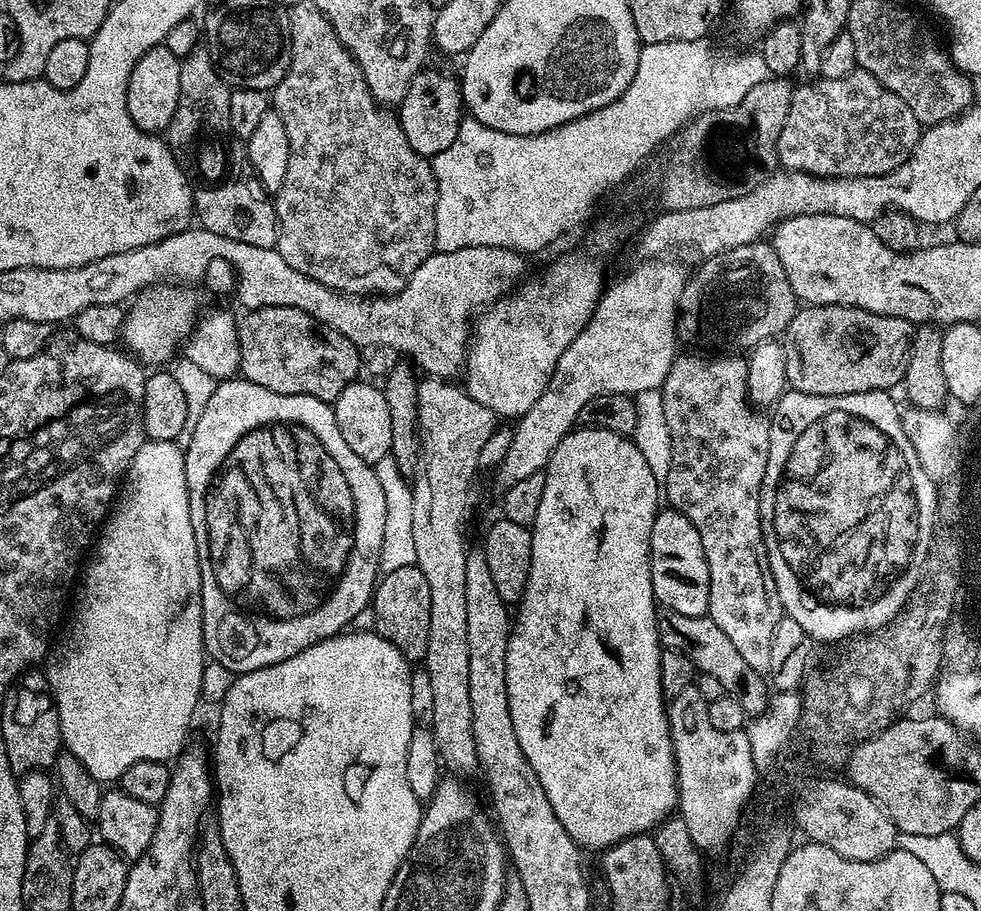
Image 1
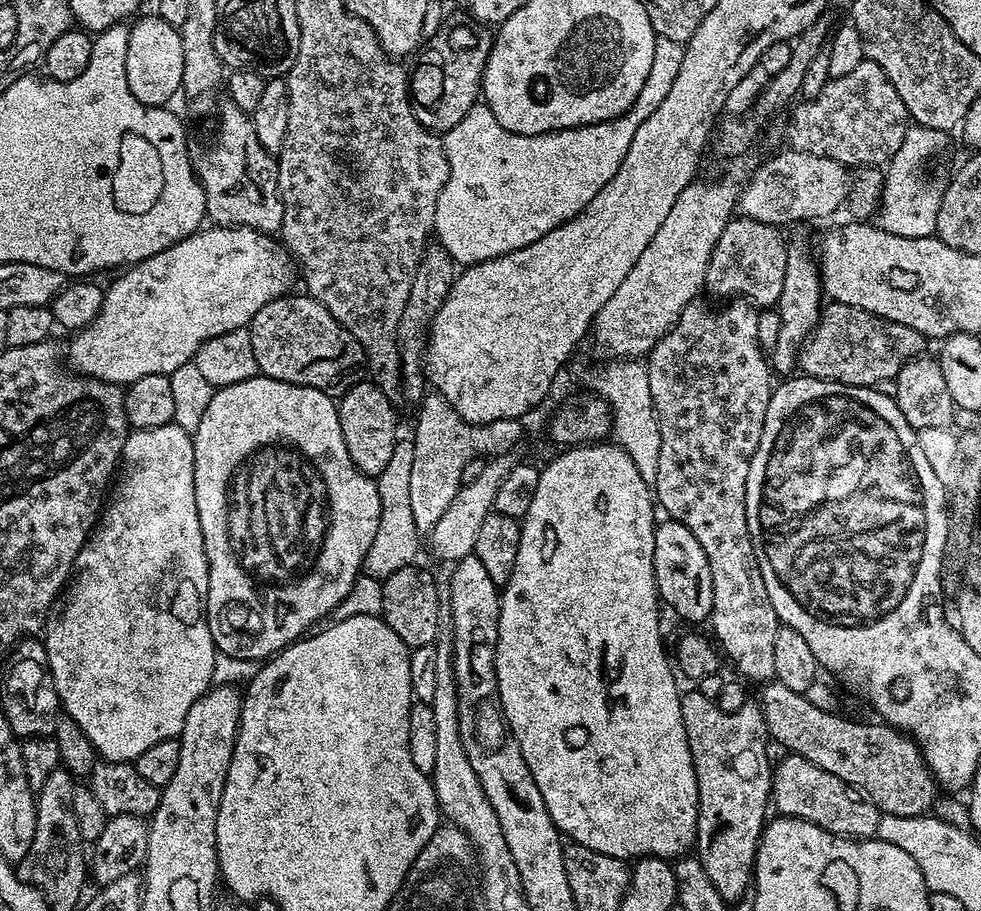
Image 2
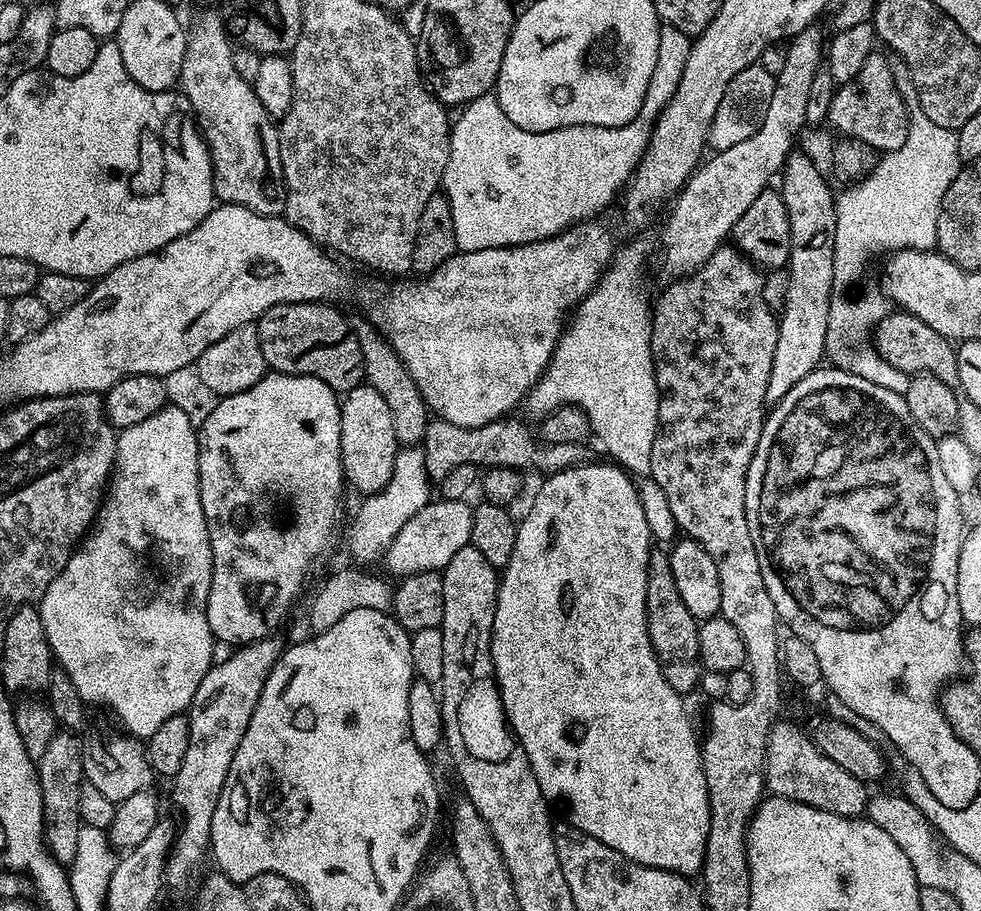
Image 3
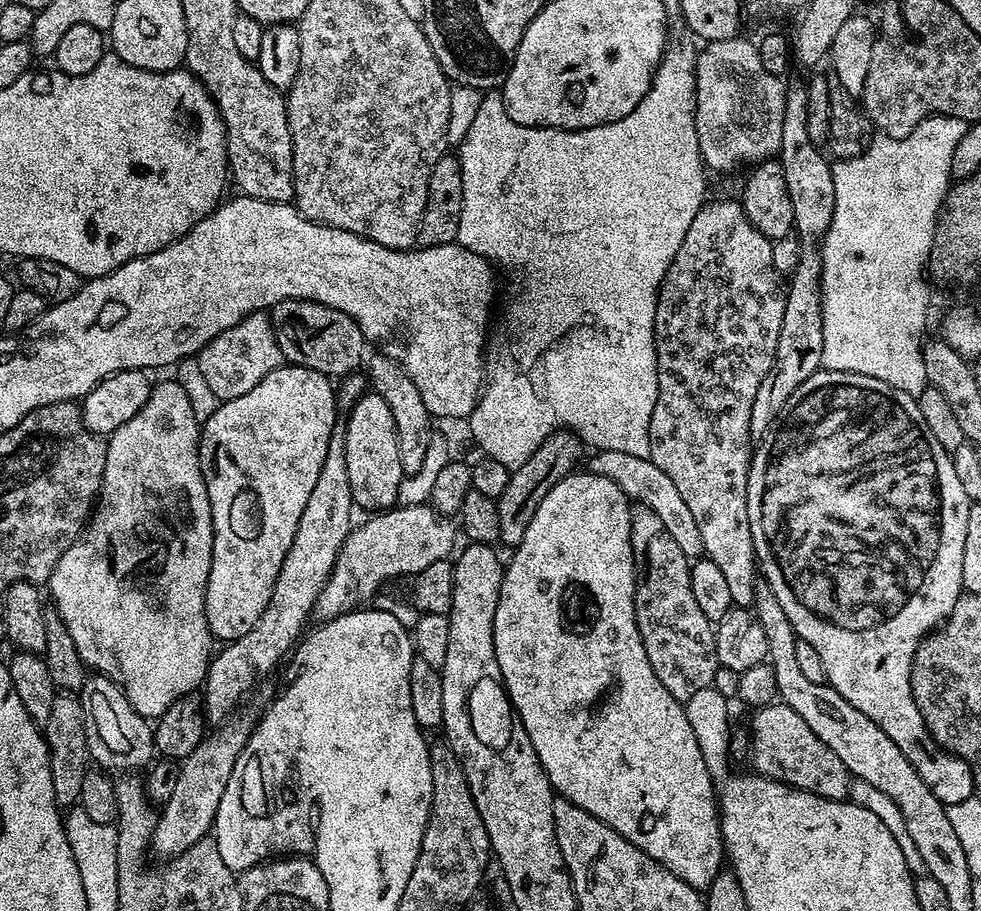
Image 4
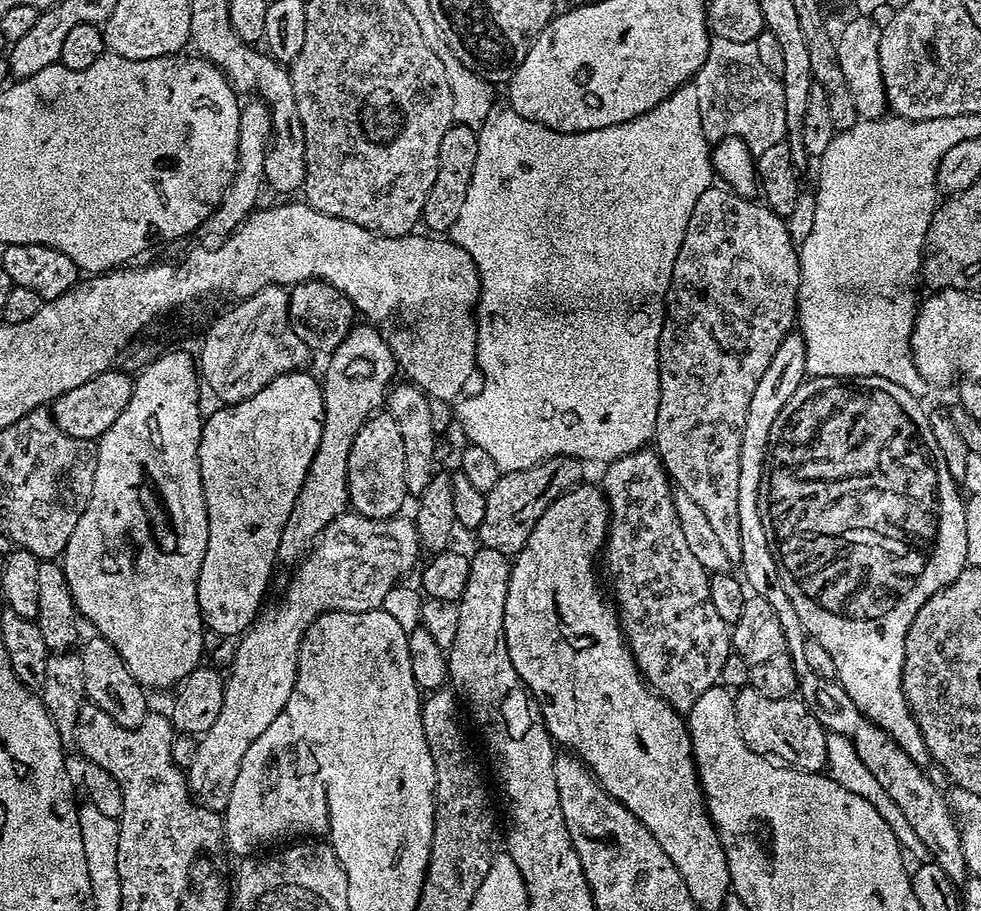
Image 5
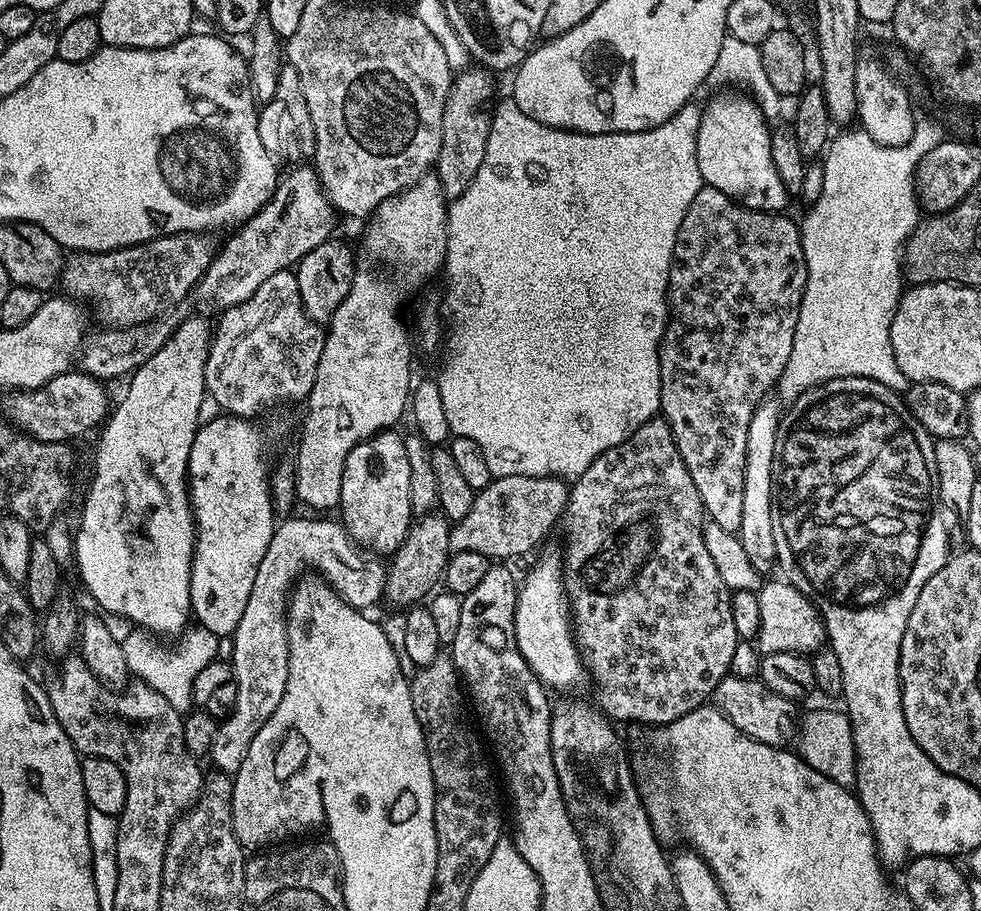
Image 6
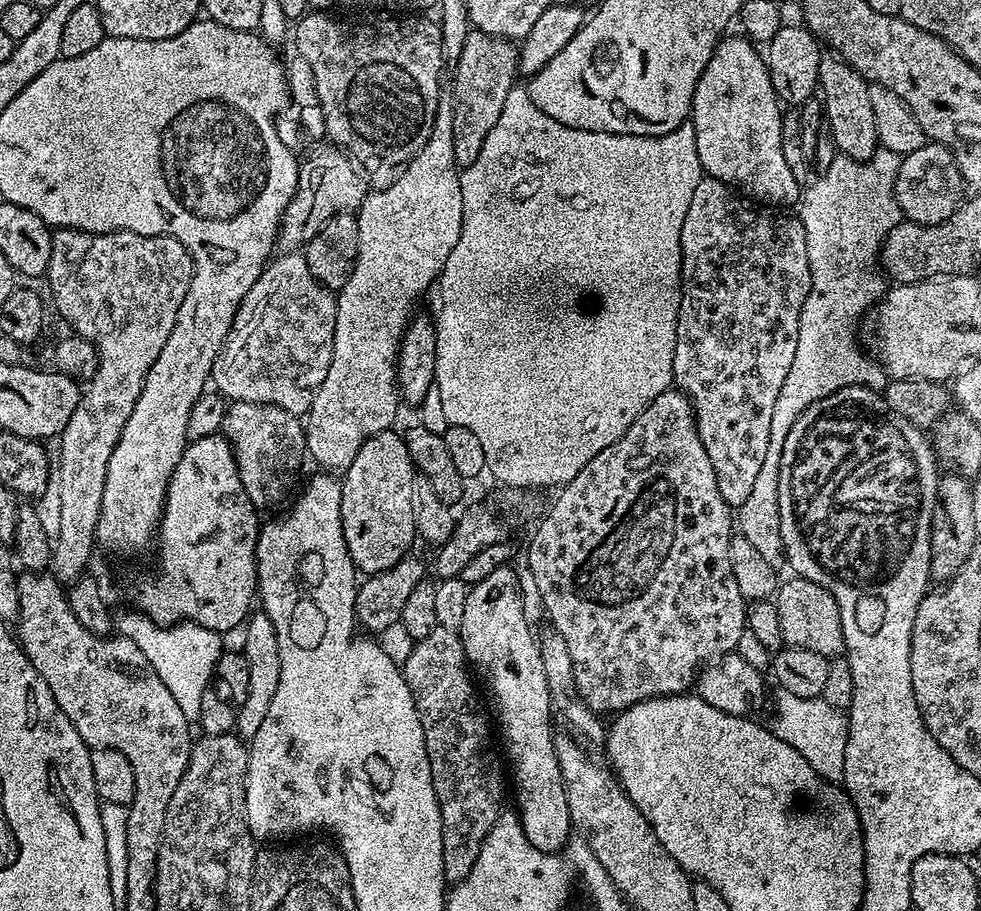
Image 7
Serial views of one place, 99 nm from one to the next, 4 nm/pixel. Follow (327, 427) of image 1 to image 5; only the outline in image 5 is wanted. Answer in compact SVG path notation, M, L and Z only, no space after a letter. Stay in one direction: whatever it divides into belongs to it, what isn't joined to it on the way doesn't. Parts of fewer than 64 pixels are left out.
M308 370L282 374L274 378L258 394L237 404L224 404L212 417L203 421L200 429L200 445L198 446L198 462L202 474L202 490L206 498L206 514L208 515L208 541L206 554L202 562L202 570L198 574L198 606L204 623L219 637L236 638L248 631L262 611L260 603L268 592L268 583L272 580L272 567L277 567L278 546L282 538L282 530L290 518L290 510L294 510L294 502L298 498L298 490L302 490L302 482L306 482L306 474L310 470L310 462L314 462L314 454L318 450L318 441L322 439L322 422L324 421L324 389L321 381L316 380Z

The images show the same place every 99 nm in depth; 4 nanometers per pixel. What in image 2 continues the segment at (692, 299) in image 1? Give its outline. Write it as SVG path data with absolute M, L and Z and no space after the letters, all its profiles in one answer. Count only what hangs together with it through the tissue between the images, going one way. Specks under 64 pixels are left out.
M747 218L729 220L712 251L704 288L716 296L739 298L760 310L779 305L788 257L788 244L780 232L775 224Z

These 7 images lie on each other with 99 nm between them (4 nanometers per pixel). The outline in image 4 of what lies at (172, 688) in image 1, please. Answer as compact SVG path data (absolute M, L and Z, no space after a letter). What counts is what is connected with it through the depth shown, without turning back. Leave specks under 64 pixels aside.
M169 378L153 387L150 398L130 422L118 426L112 435L107 437L106 470L102 474L100 494L94 505L94 511L87 524L84 525L80 537L72 543L70 550L58 558L58 566L54 566L54 574L46 582L46 592L54 603L55 611L59 612L66 630L70 630L70 638L78 650L80 660L85 669L101 676L109 676L119 684L126 694L130 706L138 710L138 714L149 718L158 718L178 698L191 695L203 685L208 677L208 666L214 655L214 637L206 622L206 586L210 578L210 562L212 561L212 547L214 534L212 533L212 515L210 514L210 498L206 494L206 482L200 469L200 429L202 424L194 418L190 400L186 390Z

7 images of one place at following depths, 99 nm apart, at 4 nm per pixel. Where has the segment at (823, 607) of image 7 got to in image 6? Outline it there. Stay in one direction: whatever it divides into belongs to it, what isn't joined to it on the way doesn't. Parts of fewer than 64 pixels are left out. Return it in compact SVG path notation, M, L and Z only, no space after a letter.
M783 578L765 579L756 592L756 597L762 622L755 643L761 653L799 652L811 654L816 649L825 647L824 617L820 615L820 609L793 584L789 584Z

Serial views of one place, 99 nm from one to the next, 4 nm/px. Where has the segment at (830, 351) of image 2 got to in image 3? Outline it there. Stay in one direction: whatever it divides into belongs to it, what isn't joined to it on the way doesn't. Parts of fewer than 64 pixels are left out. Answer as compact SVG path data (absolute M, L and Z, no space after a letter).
M894 310L875 325L875 332L874 347L881 358L890 362L890 366L909 374L927 374L947 384L959 385L958 358L953 341L926 326L922 318L914 318L903 310Z

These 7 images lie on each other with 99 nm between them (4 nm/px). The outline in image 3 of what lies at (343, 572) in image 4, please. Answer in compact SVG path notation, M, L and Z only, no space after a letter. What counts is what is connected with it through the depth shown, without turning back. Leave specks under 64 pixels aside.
M433 499L402 526L402 530L399 530L390 542L386 553L388 568L396 578L403 578L415 572L440 572L450 562L450 558L458 554L458 550L470 543L473 505L468 503L467 499Z

